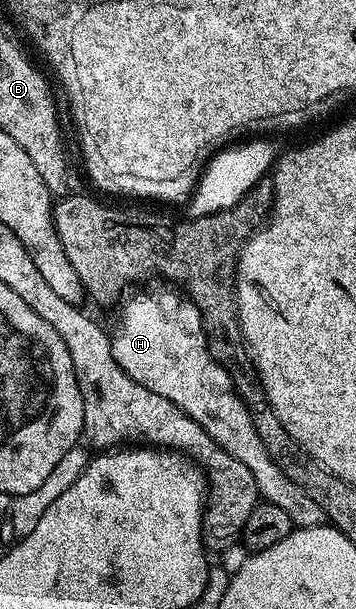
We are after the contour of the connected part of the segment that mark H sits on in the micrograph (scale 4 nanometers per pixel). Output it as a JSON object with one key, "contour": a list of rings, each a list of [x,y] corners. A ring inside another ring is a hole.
{"contour":[[[143,291],[135,295],[127,304],[122,304],[123,312],[119,315],[119,324],[115,327],[115,340],[111,343],[111,355],[120,372],[133,382],[139,383],[147,390],[160,394],[179,407],[193,421],[197,421],[206,429],[216,442],[218,448],[235,459],[244,467],[246,474],[255,481],[255,488],[260,496],[274,507],[279,507],[292,524],[304,527],[324,526],[323,508],[316,503],[315,498],[304,491],[284,468],[276,463],[270,451],[263,444],[263,436],[259,433],[256,416],[250,407],[243,402],[243,396],[237,390],[230,371],[222,363],[213,358],[209,350],[209,340],[205,334],[203,317],[198,307],[190,298],[178,295],[175,291]]]}

